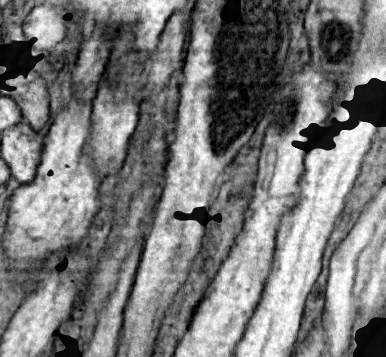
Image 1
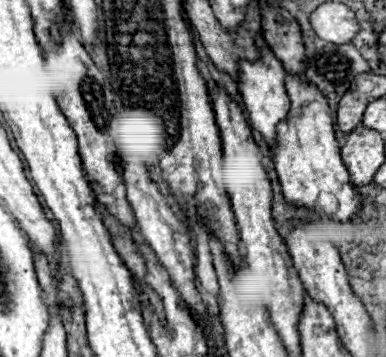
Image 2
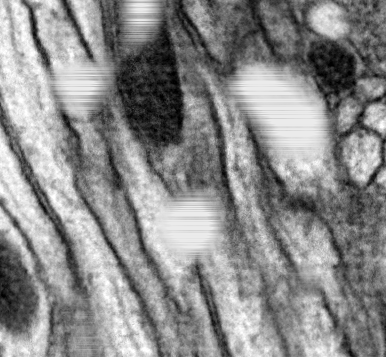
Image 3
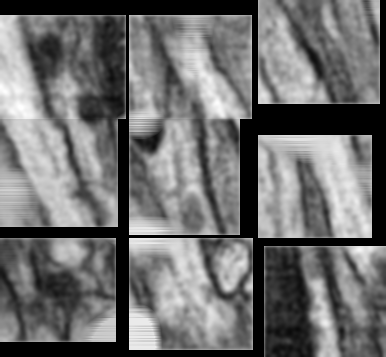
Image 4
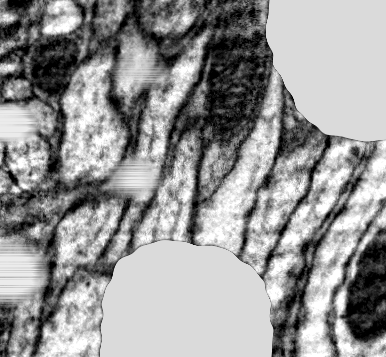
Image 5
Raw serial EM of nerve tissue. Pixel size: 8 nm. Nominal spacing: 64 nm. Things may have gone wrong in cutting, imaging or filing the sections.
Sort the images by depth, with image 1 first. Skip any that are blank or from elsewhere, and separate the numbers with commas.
1, 4, 2, 3, 5

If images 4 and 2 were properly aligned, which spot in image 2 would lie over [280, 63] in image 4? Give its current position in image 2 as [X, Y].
[158, 316]

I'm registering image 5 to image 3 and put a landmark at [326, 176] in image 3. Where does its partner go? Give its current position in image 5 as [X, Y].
[59, 176]

